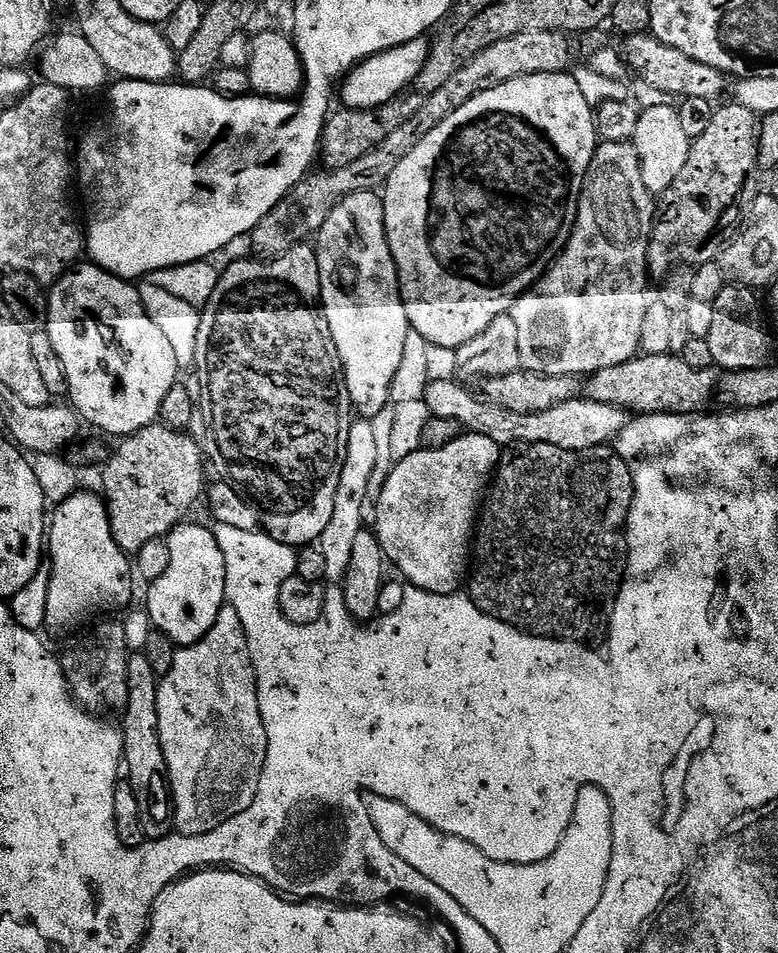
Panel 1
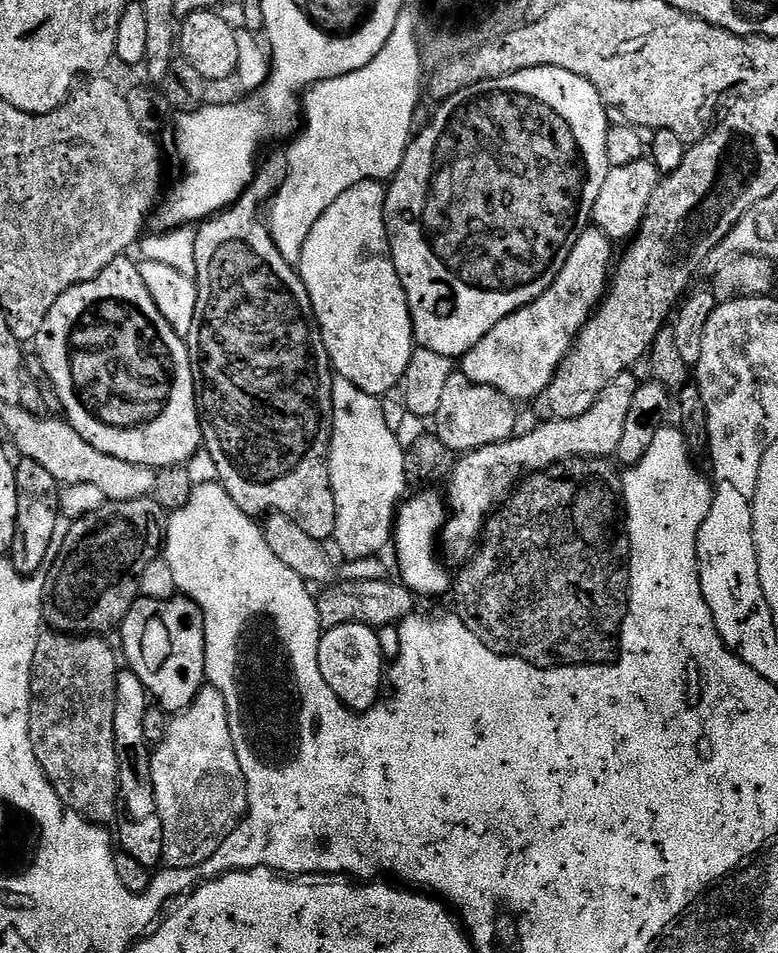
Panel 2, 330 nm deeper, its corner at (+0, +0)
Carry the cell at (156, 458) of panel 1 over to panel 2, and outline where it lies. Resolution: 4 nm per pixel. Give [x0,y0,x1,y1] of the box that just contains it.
[44,496,166,634]

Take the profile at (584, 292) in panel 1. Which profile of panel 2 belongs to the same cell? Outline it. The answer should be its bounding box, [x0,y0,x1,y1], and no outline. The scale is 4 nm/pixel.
[462,226,614,402]

